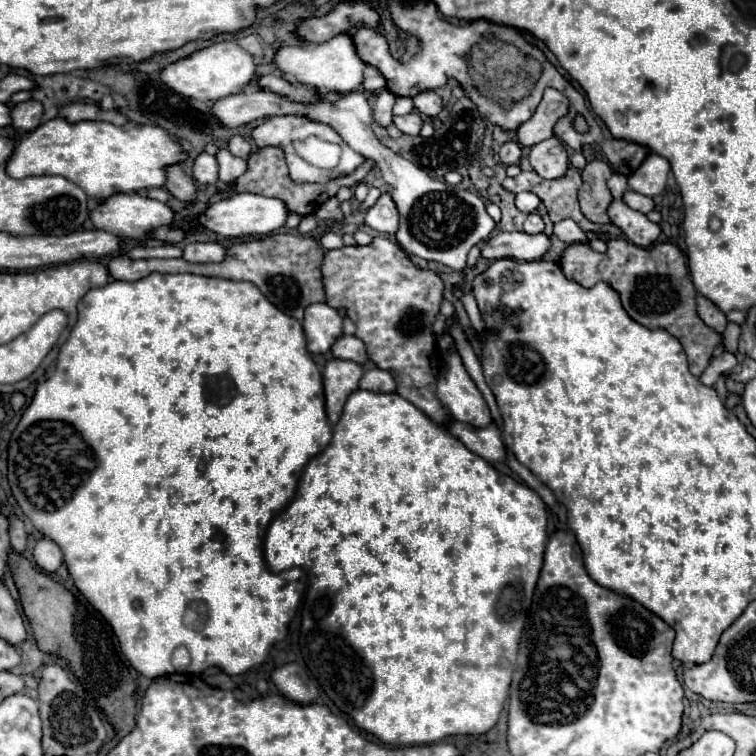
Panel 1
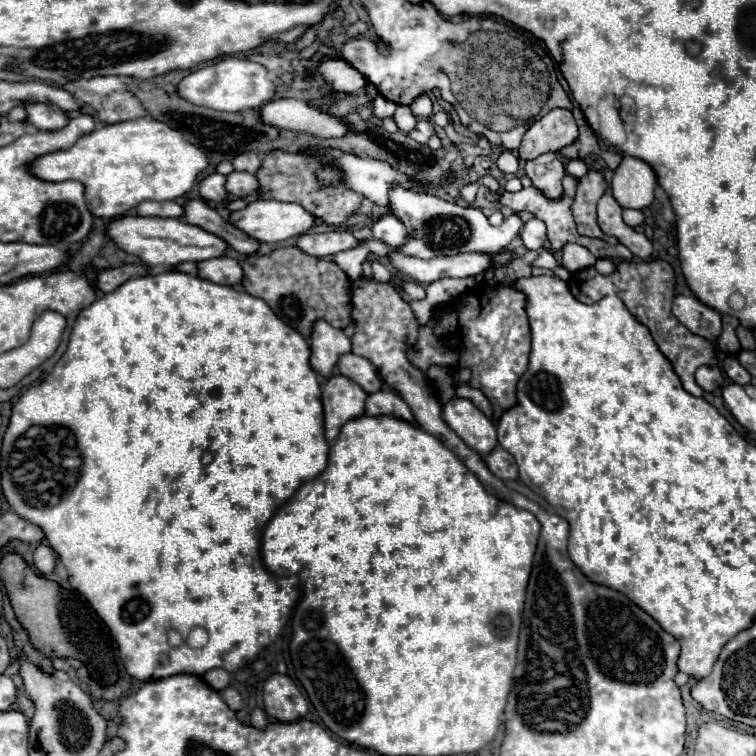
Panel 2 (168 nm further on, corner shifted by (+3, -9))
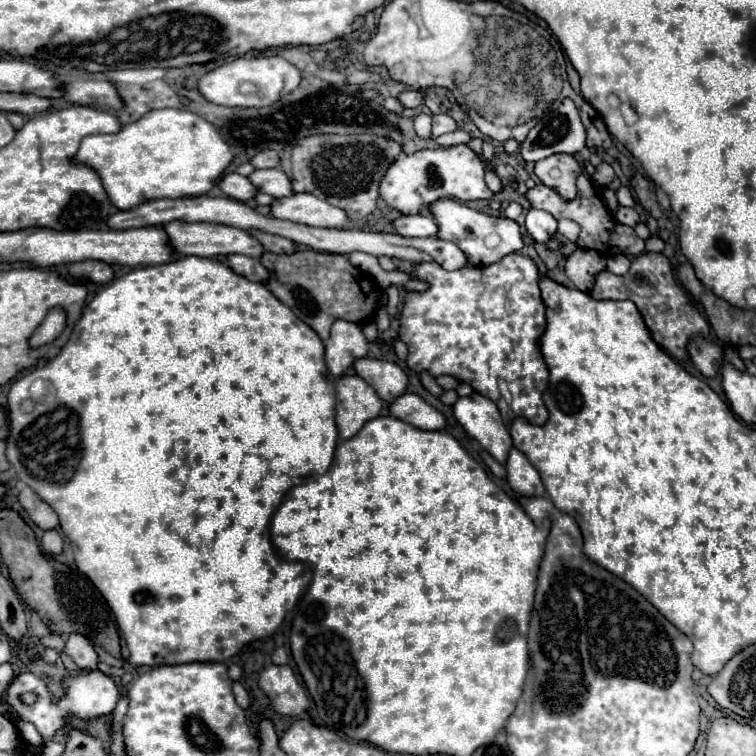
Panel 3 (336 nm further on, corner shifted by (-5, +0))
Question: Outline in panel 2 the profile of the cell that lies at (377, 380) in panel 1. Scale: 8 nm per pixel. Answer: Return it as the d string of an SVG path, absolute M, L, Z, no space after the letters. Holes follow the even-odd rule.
M380 390L380 392L368 394L368 398L366 398L366 414L370 414L370 416L390 414L390 416L414 422L408 404L398 394L390 392L390 390Z

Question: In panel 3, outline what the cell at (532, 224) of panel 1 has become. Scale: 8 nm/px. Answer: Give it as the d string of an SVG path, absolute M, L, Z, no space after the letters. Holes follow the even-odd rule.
M532 207L526 215L526 231L534 241L546 243L556 233L556 219L548 211Z

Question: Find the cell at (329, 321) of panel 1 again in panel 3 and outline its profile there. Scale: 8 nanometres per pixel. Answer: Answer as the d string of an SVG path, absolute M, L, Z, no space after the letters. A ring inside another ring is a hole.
M338 319L326 341L326 365L334 377L340 377L356 359L368 355L368 341L358 323Z

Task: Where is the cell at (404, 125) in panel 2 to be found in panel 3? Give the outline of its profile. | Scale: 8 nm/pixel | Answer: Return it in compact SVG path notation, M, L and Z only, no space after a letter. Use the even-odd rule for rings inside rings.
M420 113L414 117L414 129L422 139L428 139L432 133L432 117L426 113Z

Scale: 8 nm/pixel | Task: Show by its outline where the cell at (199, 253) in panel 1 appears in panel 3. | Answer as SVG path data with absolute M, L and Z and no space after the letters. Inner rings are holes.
M228 255L228 265L232 267L232 271L236 271L238 275L250 279L250 281L268 281L268 269L252 257L246 255Z

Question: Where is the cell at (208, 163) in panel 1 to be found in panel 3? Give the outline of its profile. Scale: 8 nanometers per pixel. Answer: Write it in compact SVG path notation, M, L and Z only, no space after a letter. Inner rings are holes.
M228 173L228 175L224 175L224 177L220 179L218 187L220 187L228 197L232 197L232 199L236 199L236 201L250 201L250 199L254 199L256 193L258 193L258 189L250 183L250 179L248 179L248 177L242 177L242 175L238 175L238 173Z

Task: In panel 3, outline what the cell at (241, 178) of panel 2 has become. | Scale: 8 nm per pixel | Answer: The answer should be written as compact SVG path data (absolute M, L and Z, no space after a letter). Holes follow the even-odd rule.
M256 169L248 177L262 193L268 193L276 199L292 195L292 181L282 169Z

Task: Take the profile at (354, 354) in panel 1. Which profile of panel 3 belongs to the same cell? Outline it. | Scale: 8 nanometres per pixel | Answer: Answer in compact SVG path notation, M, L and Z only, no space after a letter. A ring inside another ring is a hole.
M364 357L354 363L354 369L386 403L392 403L392 399L406 393L408 377L396 363Z

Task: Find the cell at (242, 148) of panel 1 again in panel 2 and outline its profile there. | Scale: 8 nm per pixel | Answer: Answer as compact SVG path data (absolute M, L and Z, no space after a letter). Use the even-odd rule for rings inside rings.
M244 152L244 154L240 154L240 156L236 156L236 160L232 160L232 166L234 166L234 170L244 170L244 172L256 172L258 168L260 168L260 158L258 158L258 154L254 154L254 152Z

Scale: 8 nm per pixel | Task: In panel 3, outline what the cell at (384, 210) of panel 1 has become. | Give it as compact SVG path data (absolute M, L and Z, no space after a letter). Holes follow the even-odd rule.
M402 215L394 221L394 229L402 237L436 237L436 221L428 215Z

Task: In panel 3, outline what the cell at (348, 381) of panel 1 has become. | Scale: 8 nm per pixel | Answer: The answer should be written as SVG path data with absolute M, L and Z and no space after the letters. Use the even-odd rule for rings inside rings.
M358 375L340 377L336 381L336 397L338 397L338 403L336 403L336 425L338 425L340 439L350 439L352 435L356 435L356 431L360 431L360 427L364 427L366 421L378 417L380 411L382 411L382 399Z

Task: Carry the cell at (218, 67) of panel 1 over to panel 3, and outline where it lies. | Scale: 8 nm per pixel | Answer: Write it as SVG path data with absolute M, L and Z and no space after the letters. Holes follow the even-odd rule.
M238 57L232 63L224 63L214 71L206 73L198 81L200 93L216 103L226 107L268 107L276 103L288 91L294 91L302 81L302 71L288 63L284 57Z

